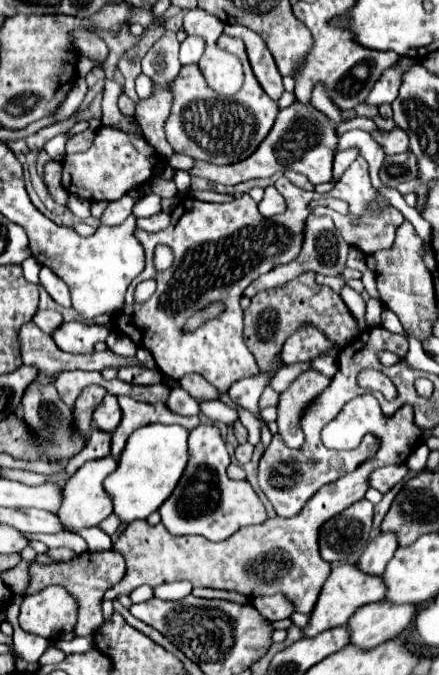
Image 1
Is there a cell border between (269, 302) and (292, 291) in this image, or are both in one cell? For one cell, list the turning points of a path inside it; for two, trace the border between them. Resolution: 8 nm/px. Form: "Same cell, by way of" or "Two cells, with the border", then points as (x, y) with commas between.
Same cell, by way of (279, 295)

